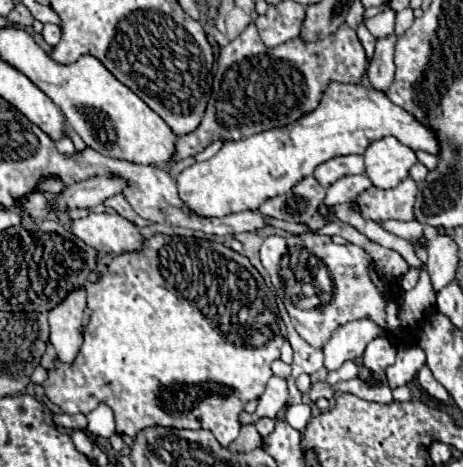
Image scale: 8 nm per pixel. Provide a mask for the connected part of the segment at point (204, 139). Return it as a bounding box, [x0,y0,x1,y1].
[163,23,365,169]

